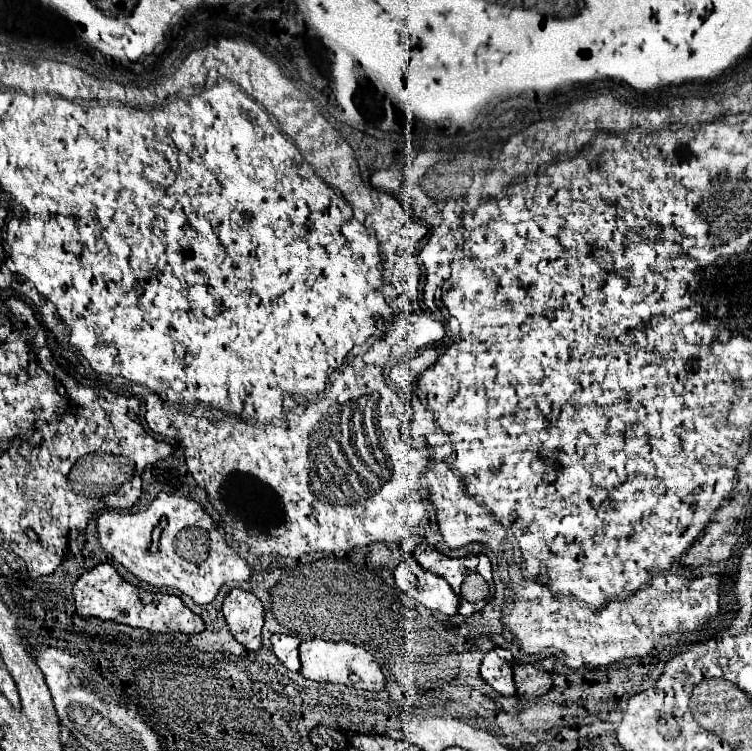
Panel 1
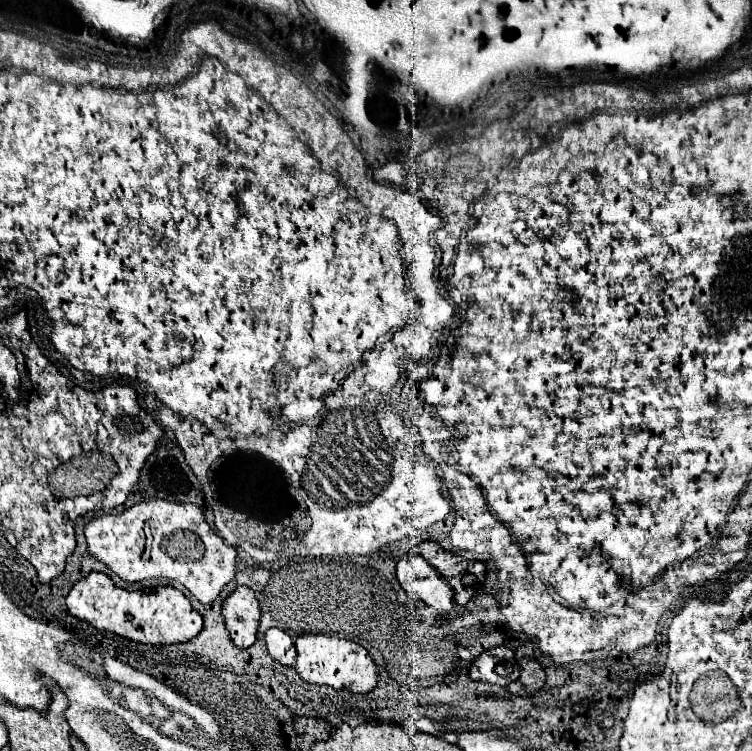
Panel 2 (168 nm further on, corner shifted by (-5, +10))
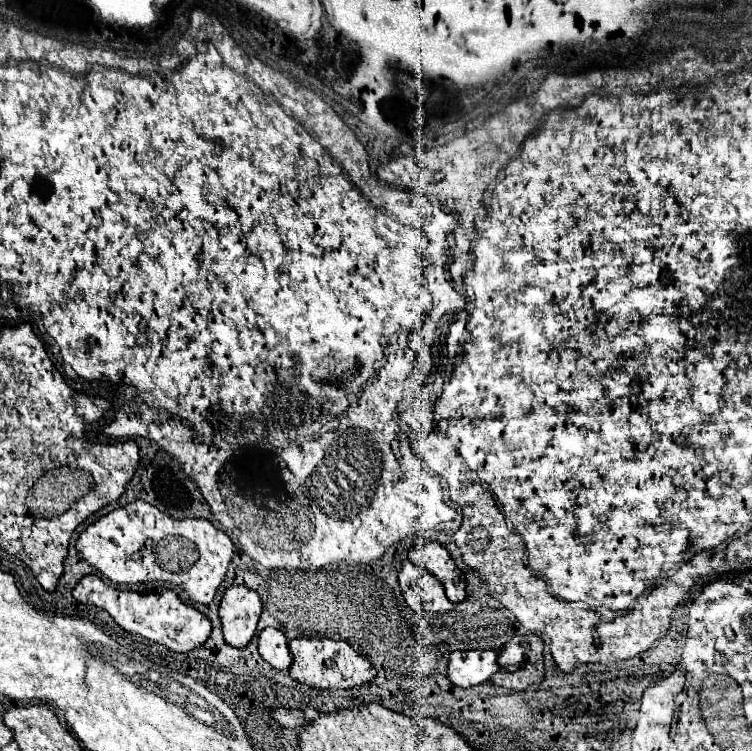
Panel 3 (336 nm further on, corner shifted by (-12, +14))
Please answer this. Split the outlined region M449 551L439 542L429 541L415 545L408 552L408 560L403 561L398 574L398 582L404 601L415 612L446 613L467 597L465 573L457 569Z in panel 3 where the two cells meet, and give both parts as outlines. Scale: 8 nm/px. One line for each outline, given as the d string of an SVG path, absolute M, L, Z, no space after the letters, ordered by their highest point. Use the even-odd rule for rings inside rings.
M429 541L412 547L408 552L408 560L435 575L445 588L449 601L460 604L467 597L465 573L457 569L449 554L441 543Z
M406 560L401 564L398 582L404 601L415 612L446 613L455 605L445 594L445 588L435 575Z

